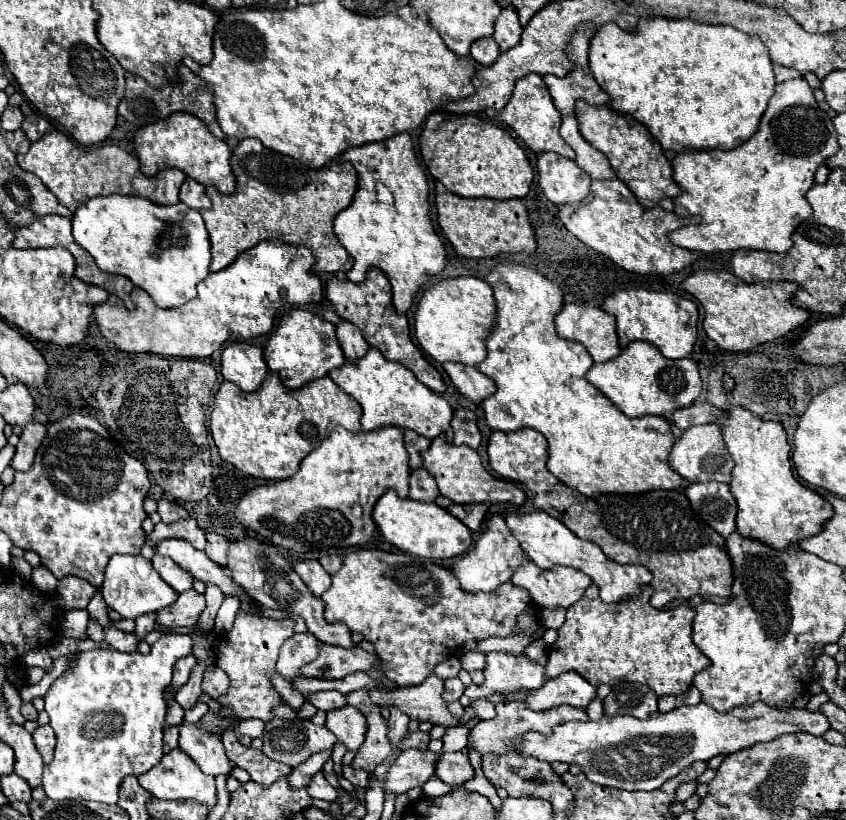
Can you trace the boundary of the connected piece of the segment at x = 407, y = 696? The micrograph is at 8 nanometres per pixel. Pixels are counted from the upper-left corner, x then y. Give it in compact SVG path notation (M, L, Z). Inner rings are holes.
M432 673L418 686L394 688L390 692L374 688L368 692L368 696L372 704L376 704L378 708L394 706L402 710L410 720L432 722L448 728L448 726L456 726L458 718L452 718L446 704L442 704L443 689L444 680Z

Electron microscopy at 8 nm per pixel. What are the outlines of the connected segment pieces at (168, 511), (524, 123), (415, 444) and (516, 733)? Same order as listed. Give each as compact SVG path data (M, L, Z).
M158 500L156 502L158 504L158 514L160 514L160 518L164 520L164 522L174 522L174 520L182 520L182 518L186 518L188 516L188 512L180 506L180 504L176 504L176 502L168 502L168 500Z
M530 74L530 76L524 76L522 80L516 82L514 86L514 92L512 92L512 98L508 100L508 104L500 110L498 114L498 120L506 126L510 126L520 138L522 142L536 154L542 154L542 152L556 152L564 158L570 158L574 160L574 150L562 140L560 136L560 122L562 122L562 116L560 112L554 108L552 104L552 98L550 94L546 92L546 84L542 80L542 76L538 74Z
M404 430L404 446L406 446L408 454L410 454L410 468L422 466L422 462L420 462L420 452L424 452L424 450L430 446L430 442L428 442L426 438L418 436L418 434L412 432L412 430Z
M504 700L502 704L496 706L496 718L480 720L470 730L470 740L472 740L472 746L480 754L506 754L506 752L514 752L514 748L518 746L518 740L526 732L534 730L534 732L550 734L556 724L570 722L570 720L588 720L588 714L586 714L586 710L580 710L580 708L574 708L574 706L558 706L558 708L552 708L552 710L534 712L524 702L508 702L508 700Z

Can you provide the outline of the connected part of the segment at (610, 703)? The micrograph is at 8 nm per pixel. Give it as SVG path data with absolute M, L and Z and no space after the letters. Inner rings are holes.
M620 682L612 686L610 694L604 698L604 714L606 716L630 714L634 718L646 720L650 714L658 710L656 700L658 698L646 684Z

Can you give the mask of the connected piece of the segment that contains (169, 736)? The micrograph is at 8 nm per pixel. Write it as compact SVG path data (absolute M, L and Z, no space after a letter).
M166 726L164 728L164 752L170 752L178 748L178 726Z

